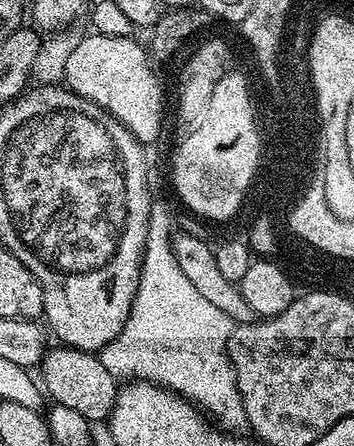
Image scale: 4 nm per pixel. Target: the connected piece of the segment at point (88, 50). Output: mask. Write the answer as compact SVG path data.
M88 35L77 40L68 55L64 87L111 113L142 146L149 146L161 132L165 96L161 93L160 78L153 73L146 45L136 44L133 36Z

